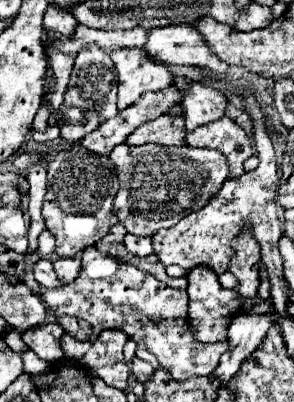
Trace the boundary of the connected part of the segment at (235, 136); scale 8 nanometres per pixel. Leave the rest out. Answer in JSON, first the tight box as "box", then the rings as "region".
{"box":[186,116,252,178],"region":[[[228,116],[186,134],[186,144],[222,152],[230,164],[230,178],[242,176],[244,162],[252,156],[252,138]]]}

